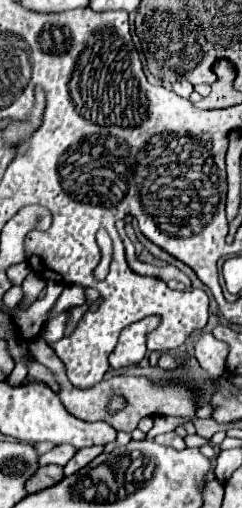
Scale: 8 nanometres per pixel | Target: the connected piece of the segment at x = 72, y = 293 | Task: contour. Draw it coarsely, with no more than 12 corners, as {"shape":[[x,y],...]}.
{"shape":[[66,286],[48,320],[86,302],[82,286]]}

